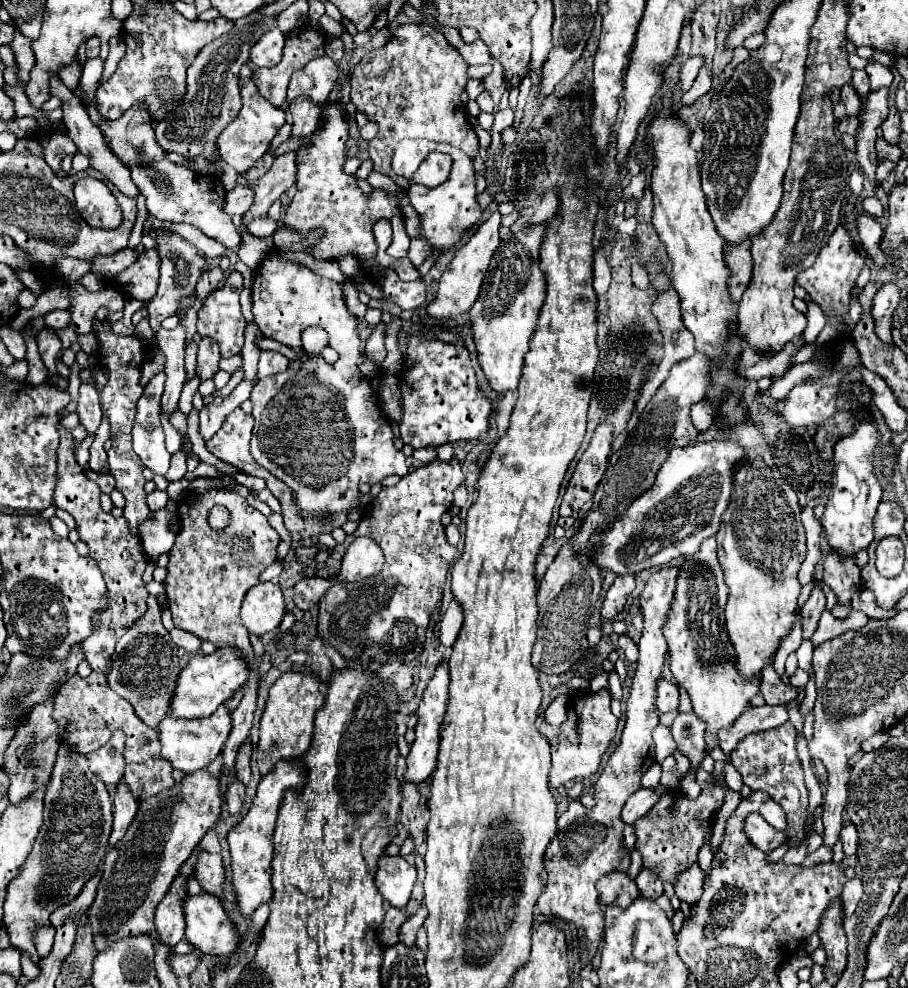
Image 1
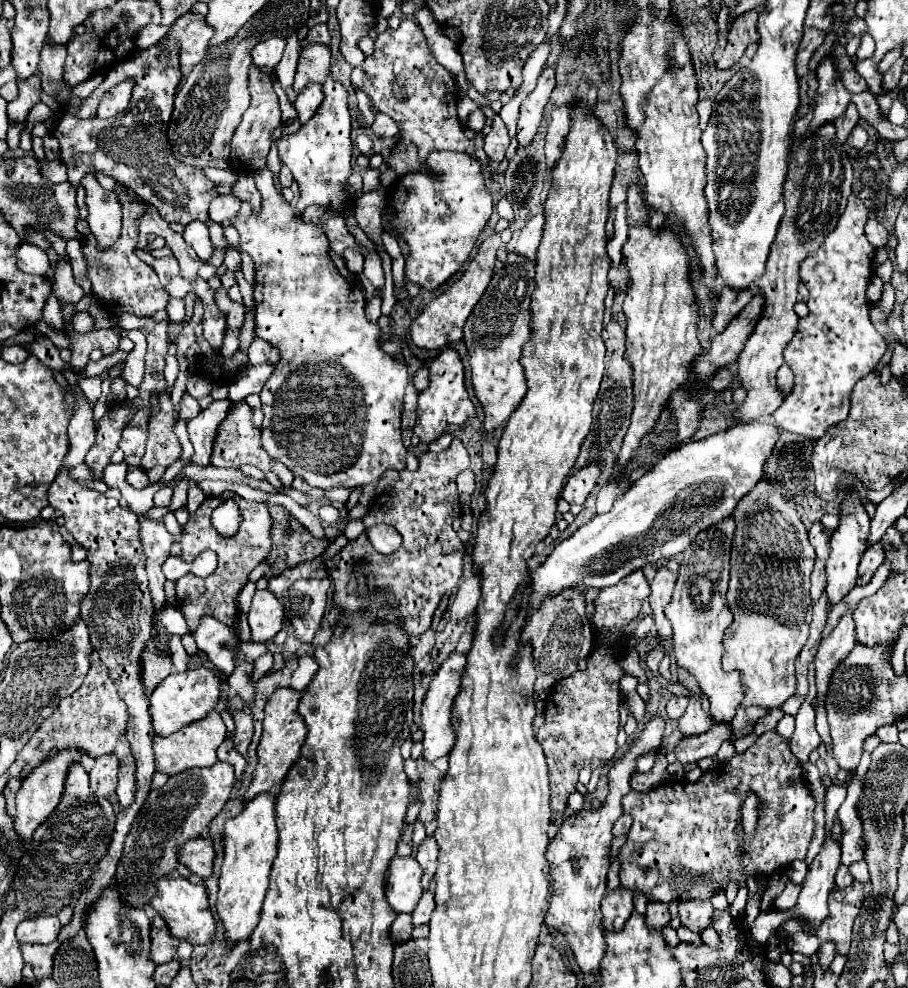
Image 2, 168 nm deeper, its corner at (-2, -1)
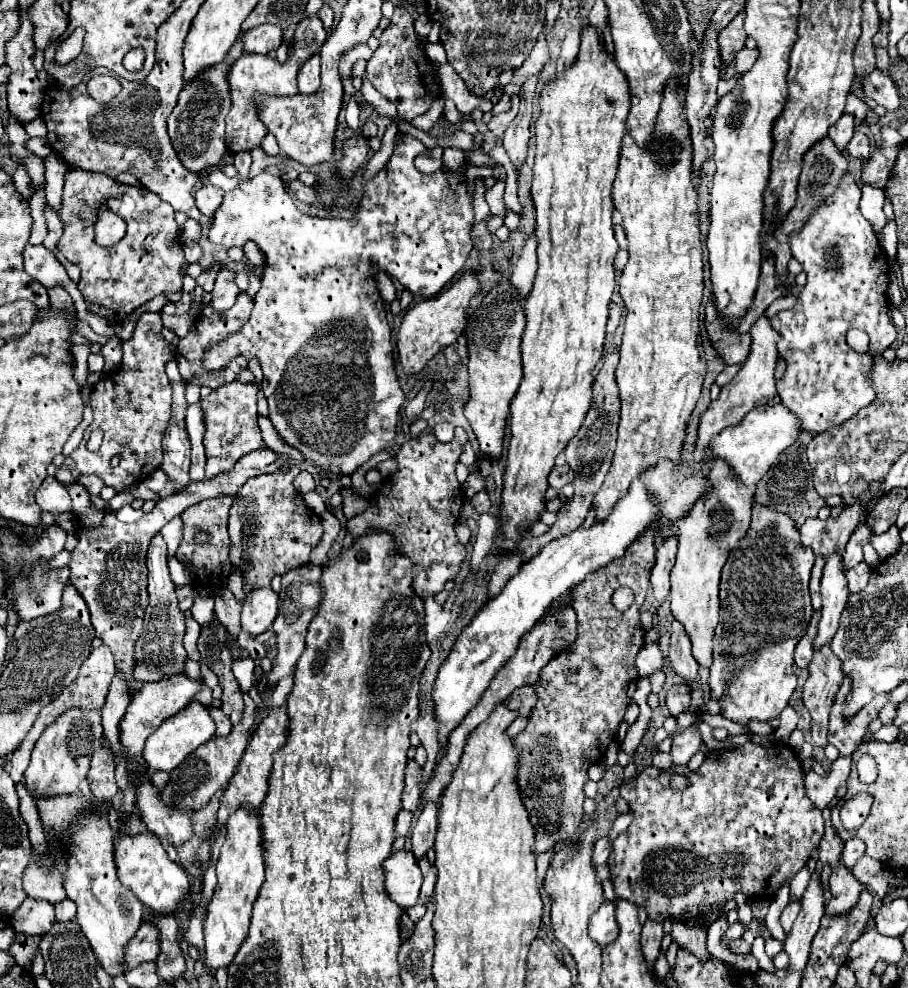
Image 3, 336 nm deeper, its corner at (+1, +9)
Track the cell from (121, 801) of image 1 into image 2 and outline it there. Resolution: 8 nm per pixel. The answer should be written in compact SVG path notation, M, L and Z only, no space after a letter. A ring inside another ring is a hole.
M123 735L123 739L119 739L113 753L119 759L119 785L117 785L119 805L129 807L135 797L135 759L131 755L129 741L125 735Z

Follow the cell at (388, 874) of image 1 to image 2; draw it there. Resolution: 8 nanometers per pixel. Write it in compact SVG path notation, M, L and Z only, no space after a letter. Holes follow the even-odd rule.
M393 857L387 869L385 895L395 913L413 913L423 895L421 867L415 857Z

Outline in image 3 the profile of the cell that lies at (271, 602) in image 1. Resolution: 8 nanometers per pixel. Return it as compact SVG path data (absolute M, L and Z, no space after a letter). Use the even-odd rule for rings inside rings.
M272 587L252 589L242 607L242 629L260 635L268 631L278 615L278 593Z

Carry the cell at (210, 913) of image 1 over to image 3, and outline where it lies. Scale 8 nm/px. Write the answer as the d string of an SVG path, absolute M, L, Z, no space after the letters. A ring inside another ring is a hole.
M120 835L116 837L116 867L120 881L154 913L176 913L178 905L190 893L190 879L182 865L174 863L158 837L154 835Z

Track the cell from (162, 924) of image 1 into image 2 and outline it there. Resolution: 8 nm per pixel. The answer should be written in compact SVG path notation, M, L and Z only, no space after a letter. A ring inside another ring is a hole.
M153 917L151 921L151 959L155 959L155 965L163 965L171 959L175 959L179 939L175 939L167 923L161 917Z

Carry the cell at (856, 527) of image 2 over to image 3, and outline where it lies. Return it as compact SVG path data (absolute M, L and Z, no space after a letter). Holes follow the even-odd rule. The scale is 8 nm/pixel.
M832 553L826 559L820 593L822 593L822 619L818 625L818 635L814 639L814 649L818 649L820 645L828 643L834 637L840 623L840 615L850 595L846 581L846 567L838 553Z

